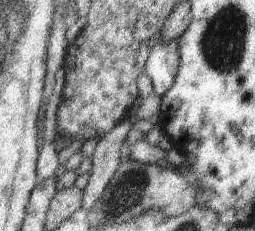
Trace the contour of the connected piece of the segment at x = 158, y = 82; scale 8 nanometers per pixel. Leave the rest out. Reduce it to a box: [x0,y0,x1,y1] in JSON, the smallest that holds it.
[146,40,180,97]

